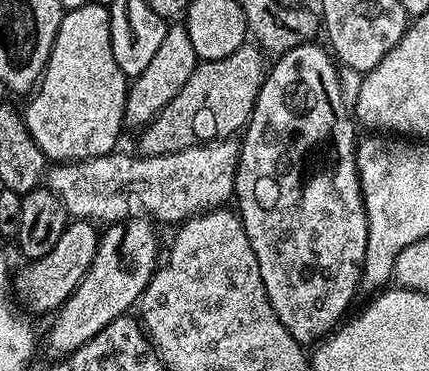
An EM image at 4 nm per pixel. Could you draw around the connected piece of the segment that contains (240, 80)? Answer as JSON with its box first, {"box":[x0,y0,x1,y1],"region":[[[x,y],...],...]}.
{"box":[140,44,267,156],"region":[[[246,44],[223,60],[198,61],[195,72],[191,72],[191,80],[187,80],[179,96],[175,96],[159,116],[155,116],[152,124],[140,131],[140,153],[145,156],[170,154],[214,140],[229,140],[236,130],[237,133],[244,131],[267,73],[264,57],[266,55],[260,46]]]}

